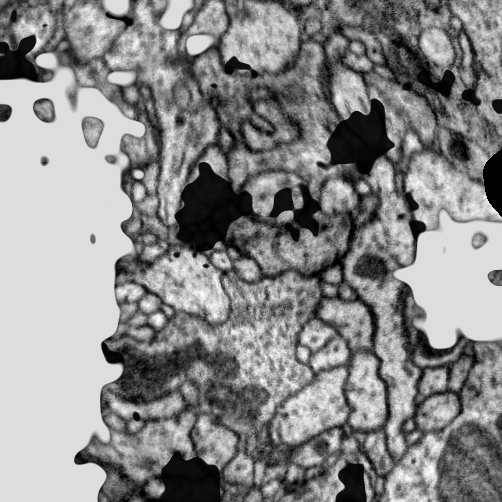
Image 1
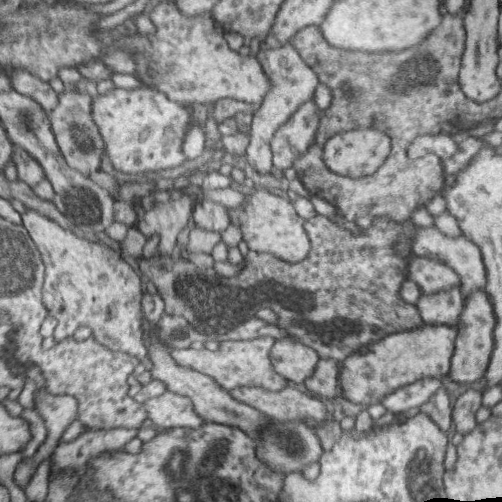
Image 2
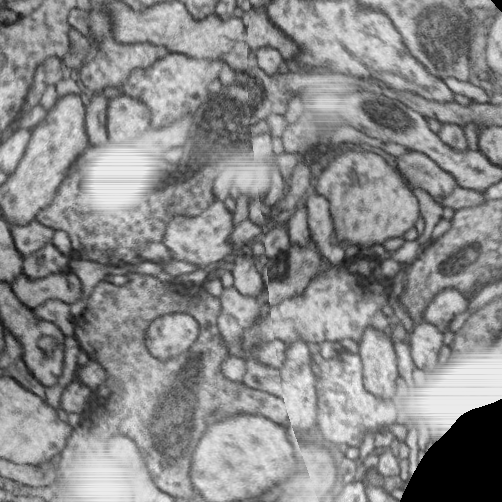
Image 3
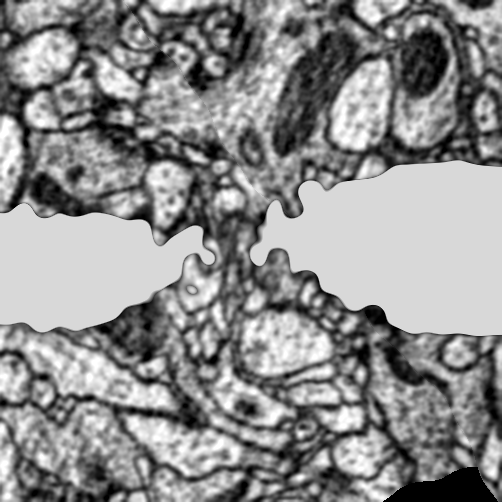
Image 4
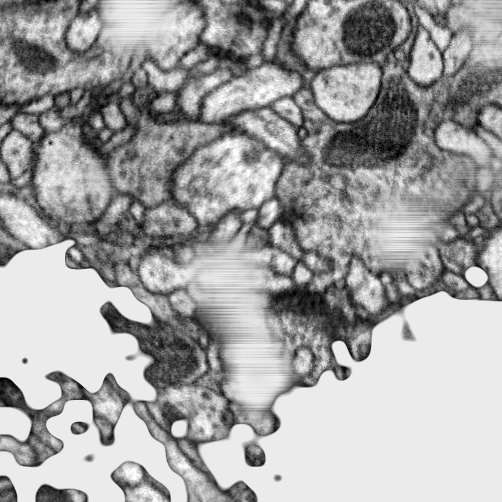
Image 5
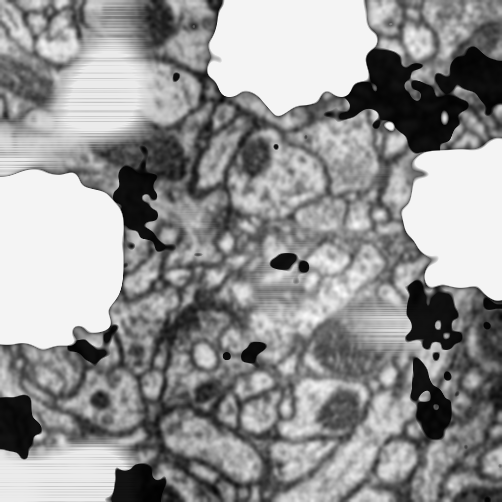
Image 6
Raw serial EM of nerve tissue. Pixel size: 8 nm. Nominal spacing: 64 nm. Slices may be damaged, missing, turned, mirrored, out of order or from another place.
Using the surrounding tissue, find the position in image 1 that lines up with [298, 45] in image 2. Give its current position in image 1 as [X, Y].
[198, 77]

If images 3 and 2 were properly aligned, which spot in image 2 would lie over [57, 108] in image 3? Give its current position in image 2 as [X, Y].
[359, 403]

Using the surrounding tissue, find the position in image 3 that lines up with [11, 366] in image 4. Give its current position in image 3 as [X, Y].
[196, 7]

